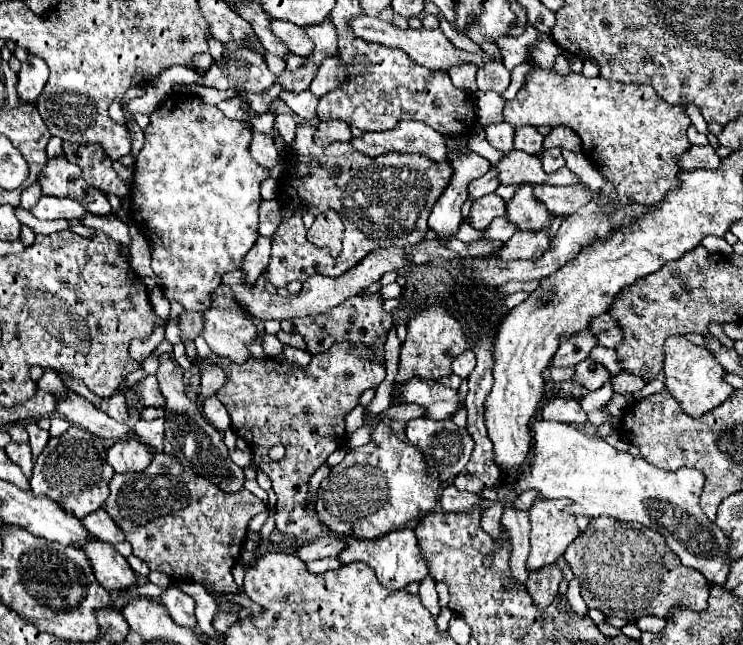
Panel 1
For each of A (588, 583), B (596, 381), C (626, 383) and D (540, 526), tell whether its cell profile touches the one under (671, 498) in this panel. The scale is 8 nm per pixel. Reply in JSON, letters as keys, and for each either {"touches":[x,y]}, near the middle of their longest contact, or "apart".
{"A":{"touches":[663,538]},"B":"apart","C":"apart","D":{"touches":[559,498]}}

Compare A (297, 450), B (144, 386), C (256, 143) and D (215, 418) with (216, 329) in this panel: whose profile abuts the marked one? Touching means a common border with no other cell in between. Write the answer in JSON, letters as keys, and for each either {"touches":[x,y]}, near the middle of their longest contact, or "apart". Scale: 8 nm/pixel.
{"A":{"touches":[222,355]},"B":"apart","C":"apart","D":"apart"}

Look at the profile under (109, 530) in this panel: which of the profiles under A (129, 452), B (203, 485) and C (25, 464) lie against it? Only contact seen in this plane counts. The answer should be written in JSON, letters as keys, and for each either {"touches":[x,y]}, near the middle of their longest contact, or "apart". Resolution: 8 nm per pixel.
{"A":"apart","B":{"touches":[114,523]},"C":"apart"}

